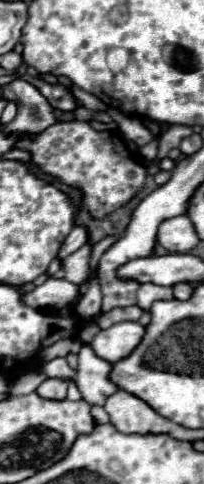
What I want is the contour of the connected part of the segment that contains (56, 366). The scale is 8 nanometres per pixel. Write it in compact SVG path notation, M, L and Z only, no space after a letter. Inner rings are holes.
M55 357L43 365L47 377L61 377L61 379L75 379L75 371L67 365L65 357Z

